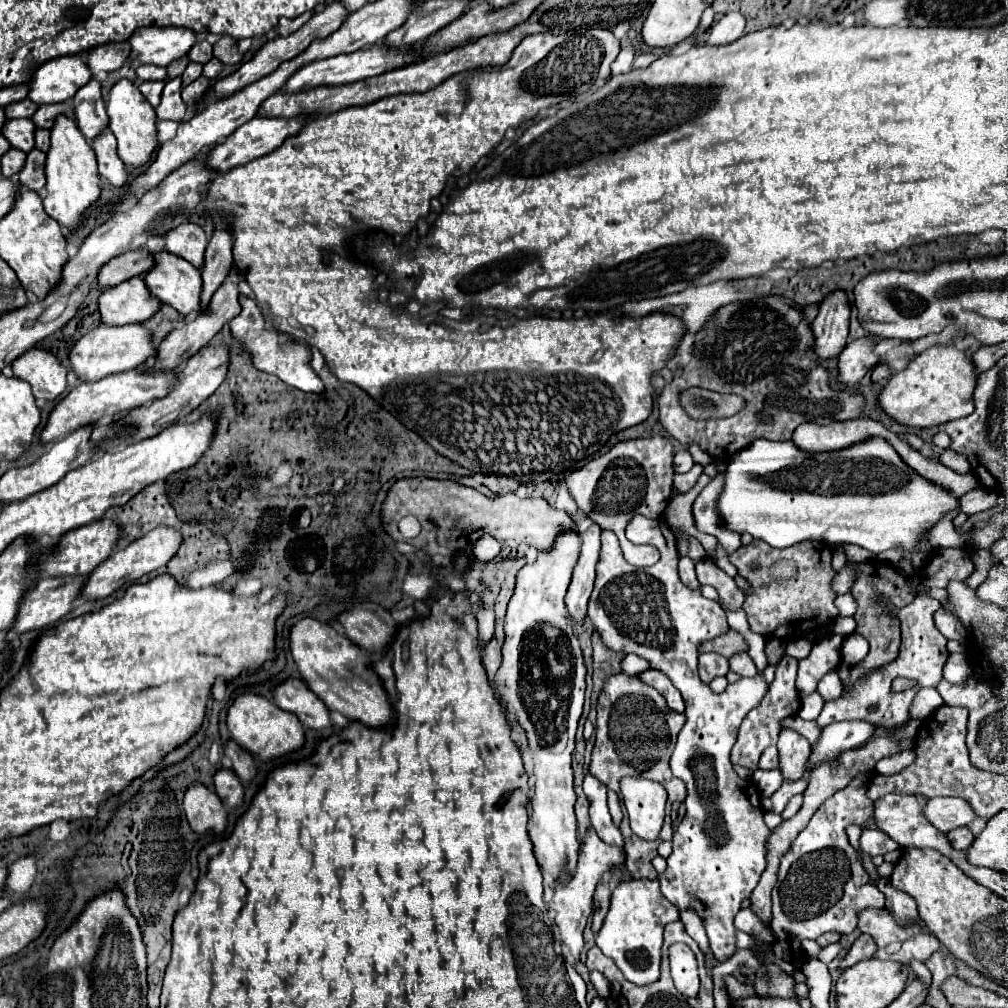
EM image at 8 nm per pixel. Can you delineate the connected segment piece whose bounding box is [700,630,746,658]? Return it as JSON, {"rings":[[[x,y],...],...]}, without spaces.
{"rings":[[[728,630],[726,634],[722,634],[722,636],[700,646],[700,652],[718,652],[726,658],[732,654],[738,654],[742,650],[746,650],[746,642],[742,640],[742,636],[736,630]]]}

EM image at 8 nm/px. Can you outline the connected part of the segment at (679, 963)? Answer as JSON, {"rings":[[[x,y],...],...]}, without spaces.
{"rings":[[[674,944],[670,946],[670,974],[674,980],[674,986],[684,994],[684,996],[696,996],[700,979],[698,964],[694,953],[686,944]]]}

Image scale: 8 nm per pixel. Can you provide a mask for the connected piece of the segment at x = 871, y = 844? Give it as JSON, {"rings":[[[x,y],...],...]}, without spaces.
{"rings":[[[864,828],[862,836],[860,836],[860,846],[870,856],[878,856],[878,854],[884,856],[884,854],[900,848],[898,842],[894,842],[888,834],[882,834],[882,830],[878,830],[878,828]]]}

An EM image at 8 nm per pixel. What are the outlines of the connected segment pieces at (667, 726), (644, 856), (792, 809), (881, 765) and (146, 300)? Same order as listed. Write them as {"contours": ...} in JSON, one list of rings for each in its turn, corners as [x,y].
{"contours":[[[[616,674],[612,676],[598,698],[598,724],[596,724],[596,746],[592,752],[590,772],[617,794],[620,780],[624,776],[658,780],[668,790],[668,808],[676,800],[686,798],[686,786],[670,770],[670,754],[674,750],[676,736],[684,724],[684,714],[678,714],[666,706],[666,700],[650,686],[640,680]]],[[[621,796],[621,808],[624,814],[622,822],[620,824],[620,832],[622,832],[622,836],[624,836],[624,852],[626,852],[626,866],[628,866],[628,870],[632,872],[632,876],[634,878],[646,878],[646,880],[654,880],[658,874],[656,874],[656,870],[654,870],[654,866],[652,866],[652,860],[658,856],[658,844],[660,842],[664,842],[664,840],[670,840],[672,838],[672,830],[670,830],[670,816],[666,816],[666,826],[664,826],[664,832],[658,836],[658,840],[654,840],[654,842],[646,842],[646,840],[642,840],[642,838],[638,838],[632,830],[630,830],[629,818],[627,815],[627,811],[622,803]]],[[[796,794],[792,800],[788,800],[788,804],[786,804],[784,812],[782,812],[782,818],[784,818],[784,820],[792,818],[792,816],[800,810],[800,806],[802,806],[802,794]]],[[[912,748],[912,750],[904,750],[904,752],[900,752],[900,754],[886,756],[886,758],[882,758],[882,760],[876,764],[876,772],[878,772],[878,774],[884,774],[884,776],[902,772],[906,766],[910,766],[910,764],[914,762],[914,758],[916,758],[914,748]]],[[[134,276],[118,286],[106,288],[98,298],[98,310],[106,326],[144,322],[158,310],[158,306],[158,298],[148,292],[142,276]]]]}

